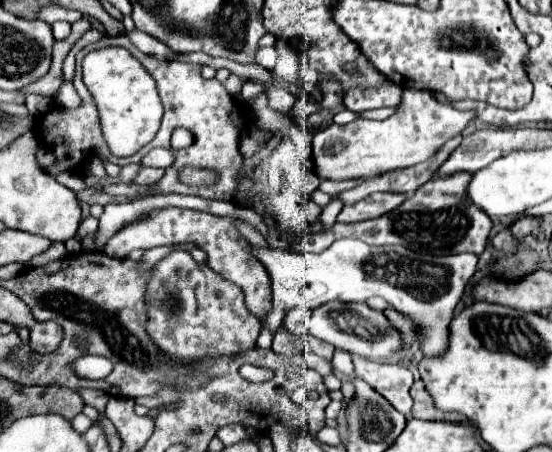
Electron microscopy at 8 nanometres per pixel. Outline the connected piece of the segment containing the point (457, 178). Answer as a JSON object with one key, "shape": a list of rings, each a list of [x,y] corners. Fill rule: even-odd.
{"shape":[[[463,172],[425,182],[413,196],[407,198],[407,202],[403,202],[403,206],[399,206],[399,210],[383,214],[383,218],[355,224],[335,224],[331,230],[323,234],[321,232],[309,234],[303,242],[297,244],[297,250],[323,252],[339,238],[359,238],[367,244],[399,244],[419,254],[435,254],[435,256],[463,254],[463,252],[481,254],[487,246],[491,218],[465,198],[465,188],[469,180],[471,174]]]}

